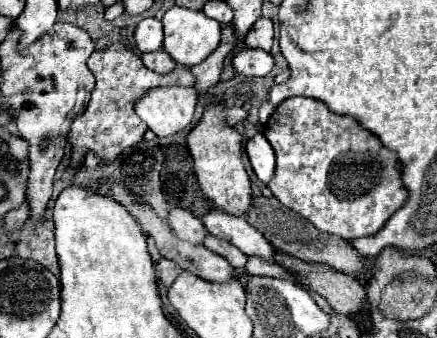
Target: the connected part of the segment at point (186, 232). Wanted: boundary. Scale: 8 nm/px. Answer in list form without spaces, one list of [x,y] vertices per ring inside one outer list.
[[[172,208],[168,222],[170,222],[170,228],[174,230],[174,234],[180,240],[186,240],[186,242],[192,242],[192,244],[202,244],[206,234],[208,234],[202,220],[196,218],[192,212],[182,210],[182,208]]]

